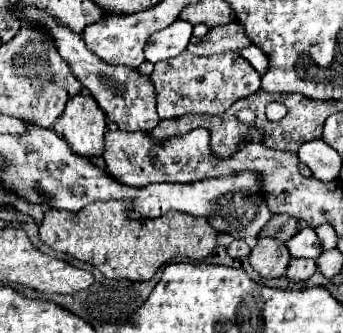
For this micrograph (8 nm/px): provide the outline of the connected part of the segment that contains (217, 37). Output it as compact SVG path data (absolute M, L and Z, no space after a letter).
M232 22L232 24L210 28L210 32L202 40L192 36L188 50L198 56L208 56L208 54L224 54L230 50L240 52L250 44L252 40L244 34L244 28L238 22Z

